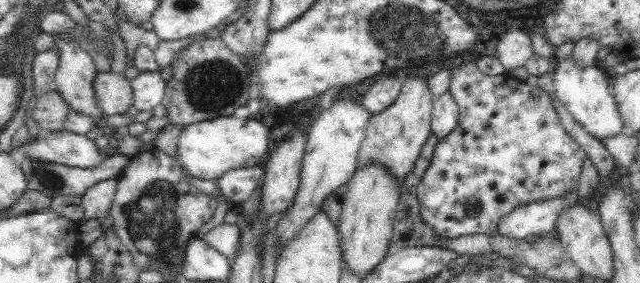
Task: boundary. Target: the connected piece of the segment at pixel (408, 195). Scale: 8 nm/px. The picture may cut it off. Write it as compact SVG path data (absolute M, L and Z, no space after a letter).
M431 131L420 148L412 169L407 172L400 184L400 200L395 214L393 229L395 237L391 245L397 243L400 247L437 246L441 237L423 222L417 201L416 186L430 163L435 145L440 138Z

